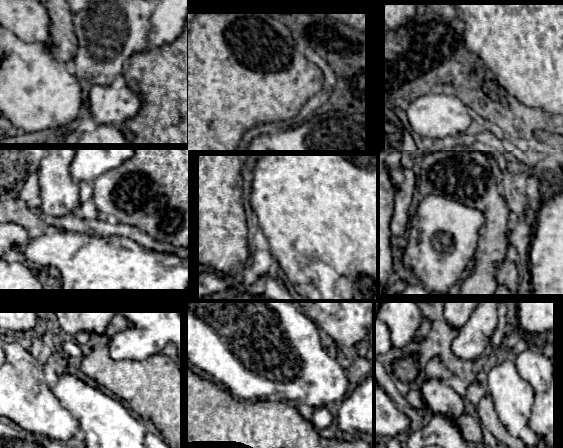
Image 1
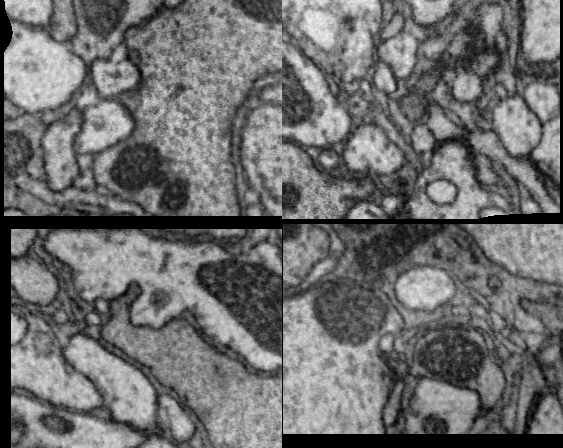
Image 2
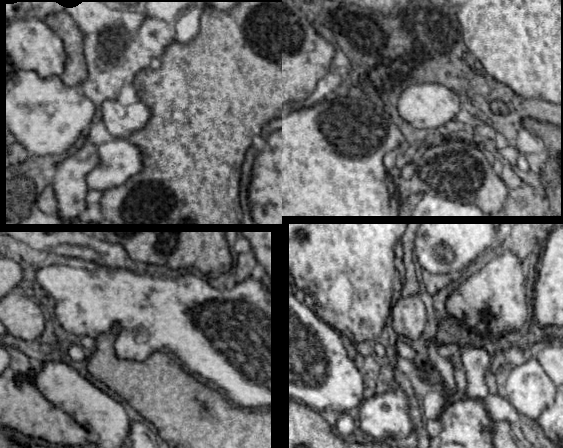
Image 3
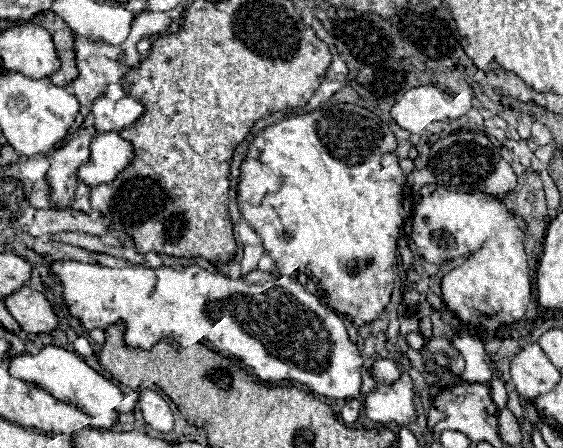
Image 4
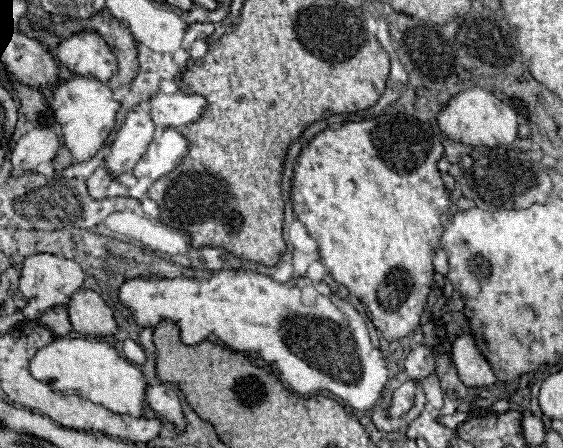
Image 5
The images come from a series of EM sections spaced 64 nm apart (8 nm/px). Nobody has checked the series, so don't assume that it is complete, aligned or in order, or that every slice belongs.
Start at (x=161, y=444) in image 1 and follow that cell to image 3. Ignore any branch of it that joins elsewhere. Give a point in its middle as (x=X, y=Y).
(x=144, y=442)

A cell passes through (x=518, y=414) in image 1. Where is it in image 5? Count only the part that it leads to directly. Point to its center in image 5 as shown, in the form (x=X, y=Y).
(x=561, y=398)

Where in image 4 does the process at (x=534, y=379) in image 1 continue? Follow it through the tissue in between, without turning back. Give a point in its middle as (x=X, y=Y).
(x=559, y=343)

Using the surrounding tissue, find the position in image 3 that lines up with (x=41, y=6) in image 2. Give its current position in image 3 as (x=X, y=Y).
(x=50, y=47)

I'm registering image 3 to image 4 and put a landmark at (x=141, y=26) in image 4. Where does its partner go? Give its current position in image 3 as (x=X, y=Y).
(x=153, y=28)

